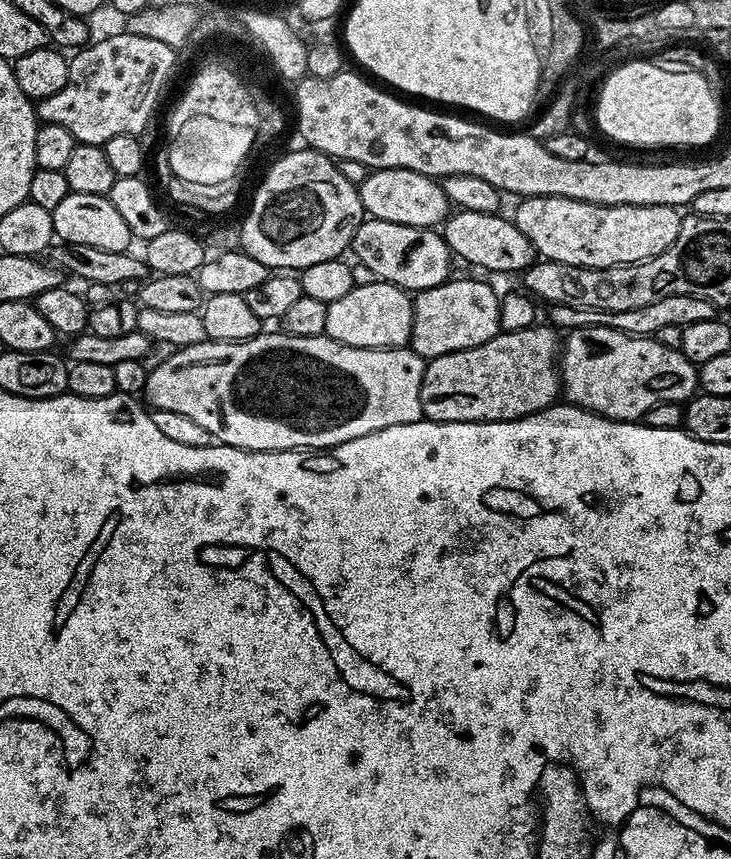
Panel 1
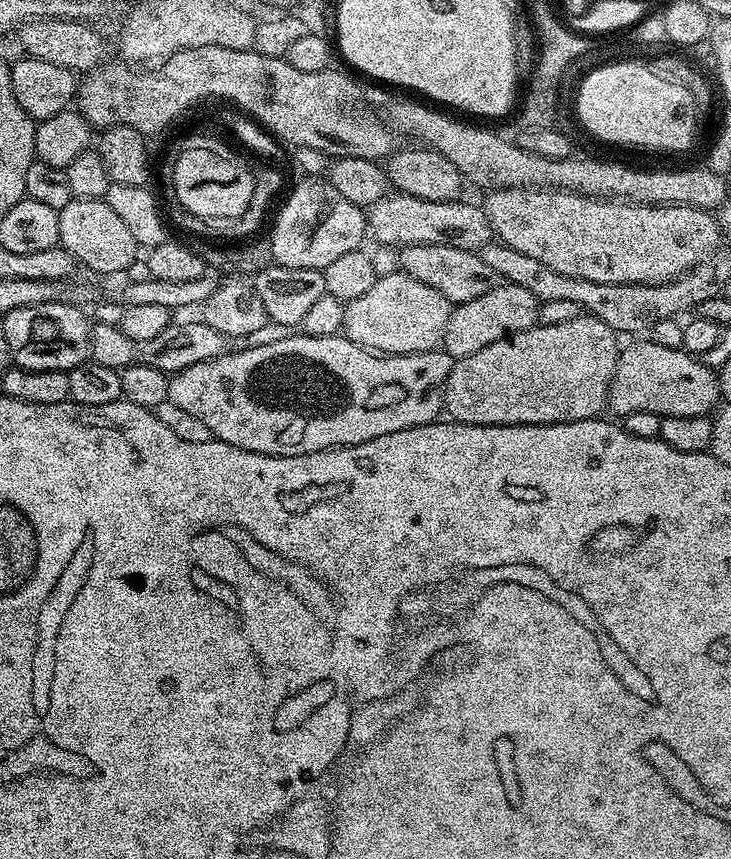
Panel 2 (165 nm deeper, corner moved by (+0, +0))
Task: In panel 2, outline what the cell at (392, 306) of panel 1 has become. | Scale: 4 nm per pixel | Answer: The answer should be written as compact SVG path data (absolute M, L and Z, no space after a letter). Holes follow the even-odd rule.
M395 271L389 276L381 275L372 283L370 290L366 290L366 294L347 301L344 310L343 335L359 348L367 348L377 354L411 356L414 352L433 351L441 343L444 327L448 325L450 311L448 299L438 294L438 290L405 276L403 271Z

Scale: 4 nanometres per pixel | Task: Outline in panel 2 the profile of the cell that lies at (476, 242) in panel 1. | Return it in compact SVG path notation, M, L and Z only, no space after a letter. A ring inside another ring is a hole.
M388 194L366 212L366 228L380 244L395 246L454 246L458 250L474 252L493 239L494 233L479 203L467 204L464 198L446 202L426 202L403 194Z

